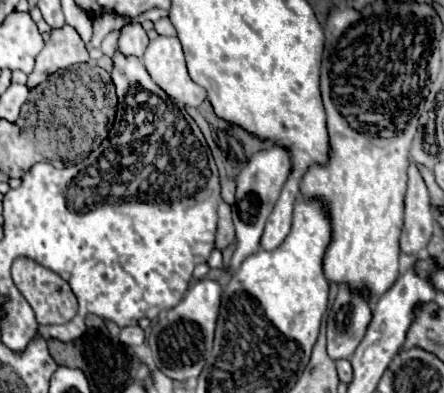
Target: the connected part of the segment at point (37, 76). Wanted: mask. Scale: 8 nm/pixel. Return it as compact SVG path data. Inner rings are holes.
M64 24L62 28L52 28L50 40L44 44L42 52L36 58L34 72L28 76L28 86L34 88L56 70L68 68L78 62L88 62L88 50L80 34L68 24Z

